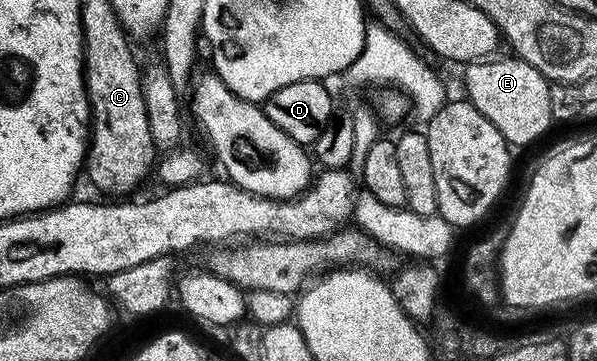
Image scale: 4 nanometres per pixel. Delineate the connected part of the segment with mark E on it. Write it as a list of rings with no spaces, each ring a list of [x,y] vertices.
[[[489,57],[463,68],[462,91],[469,103],[502,133],[509,145],[524,147],[540,139],[554,123],[550,109],[550,83],[524,59]]]

